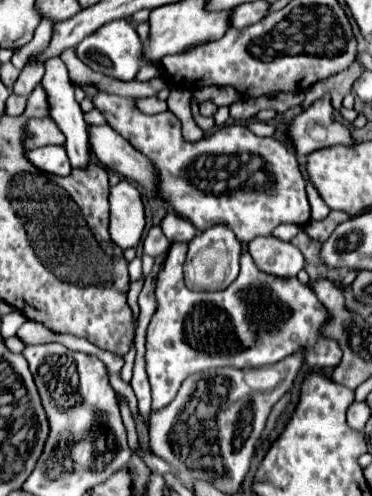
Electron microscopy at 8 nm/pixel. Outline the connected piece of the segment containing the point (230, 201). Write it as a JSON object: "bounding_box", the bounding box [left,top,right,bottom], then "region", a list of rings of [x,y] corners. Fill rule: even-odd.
{"bounding_box":[95,92,309,242],"region":[[[101,92],[95,98],[95,108],[103,112],[103,116],[107,118],[107,124],[119,132],[123,138],[127,138],[139,152],[143,152],[145,156],[149,156],[153,160],[153,164],[161,170],[161,196],[163,200],[183,218],[191,220],[195,224],[195,228],[199,230],[207,230],[215,224],[223,224],[229,226],[239,242],[251,242],[257,236],[267,236],[271,234],[271,230],[275,226],[279,226],[281,222],[291,222],[297,226],[303,226],[309,222],[309,200],[307,200],[307,192],[305,192],[305,180],[299,172],[299,162],[297,156],[287,150],[277,138],[269,136],[255,136],[245,124],[227,124],[217,128],[209,138],[201,138],[197,142],[185,142],[181,136],[181,122],[173,112],[161,112],[161,114],[143,114],[131,98],[123,100],[119,96],[111,96]],[[247,154],[251,156],[261,156],[267,164],[267,180],[265,186],[261,190],[253,190],[247,188],[247,182],[257,182],[257,170],[249,172],[247,170]]]}

